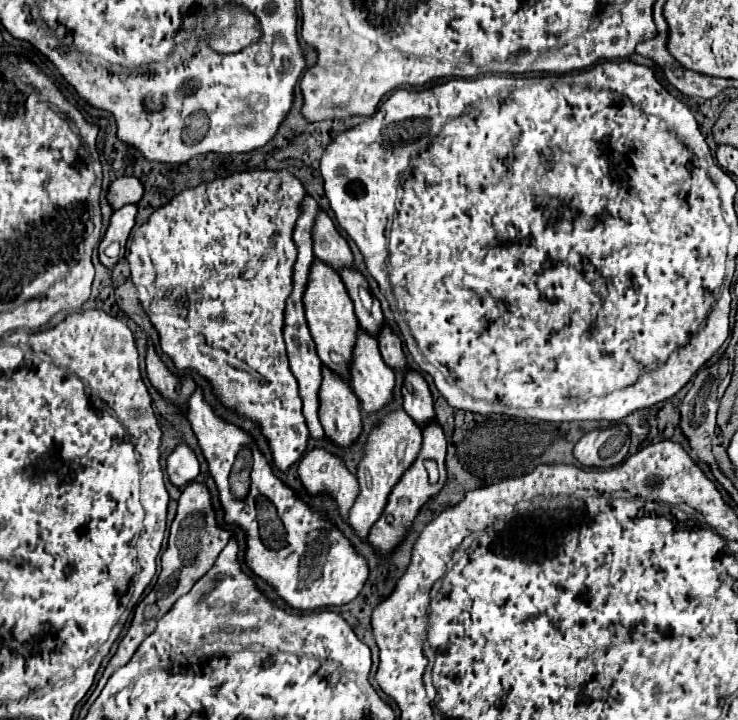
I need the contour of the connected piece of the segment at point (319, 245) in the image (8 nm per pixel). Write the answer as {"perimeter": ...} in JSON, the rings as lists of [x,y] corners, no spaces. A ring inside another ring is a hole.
{"perimeter":[[[324,208],[318,210],[318,216],[314,220],[312,240],[316,258],[328,262],[336,270],[342,266],[352,266],[352,250],[346,238],[338,232],[334,222],[330,220],[330,216],[324,212]]]}

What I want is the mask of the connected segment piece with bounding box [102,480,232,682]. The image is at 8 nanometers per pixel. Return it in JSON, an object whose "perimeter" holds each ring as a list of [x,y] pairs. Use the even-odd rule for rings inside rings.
{"perimeter":[[[190,482],[180,500],[178,500],[178,514],[170,526],[170,538],[168,538],[168,548],[162,554],[162,572],[154,584],[154,588],[150,590],[150,594],[134,608],[134,618],[130,622],[130,628],[126,632],[126,636],[120,640],[116,654],[110,658],[106,670],[104,670],[104,680],[106,682],[112,672],[120,666],[124,666],[132,654],[136,652],[136,648],[140,646],[140,642],[154,630],[156,620],[160,616],[164,616],[172,604],[184,596],[186,592],[190,592],[190,588],[194,586],[194,582],[212,568],[212,564],[216,562],[216,556],[222,552],[222,548],[228,544],[228,540],[232,538],[232,530],[222,528],[216,520],[216,510],[212,506],[210,500],[210,490],[206,488],[204,482]]]}

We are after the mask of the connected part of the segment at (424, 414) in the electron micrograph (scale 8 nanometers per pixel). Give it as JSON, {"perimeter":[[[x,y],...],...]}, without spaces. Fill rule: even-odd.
{"perimeter":[[[416,370],[404,372],[402,398],[404,398],[404,410],[416,420],[418,426],[424,426],[428,420],[434,418],[432,394],[420,372]]]}

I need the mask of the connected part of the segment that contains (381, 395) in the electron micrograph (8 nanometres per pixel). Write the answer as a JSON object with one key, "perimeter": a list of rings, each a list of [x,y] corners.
{"perimeter":[[[362,328],[356,334],[356,346],[350,360],[350,384],[366,412],[376,412],[392,400],[394,370],[384,364],[378,342],[370,340]]]}

